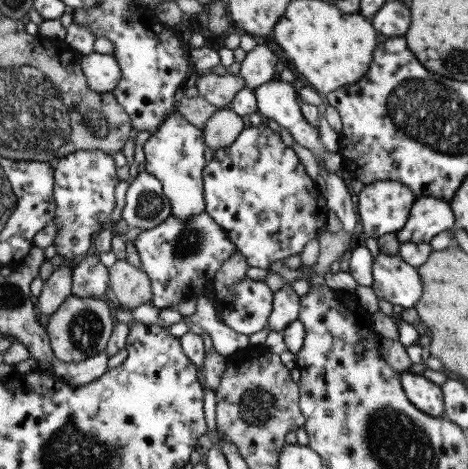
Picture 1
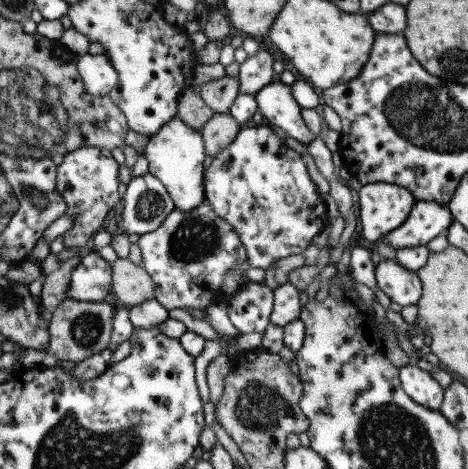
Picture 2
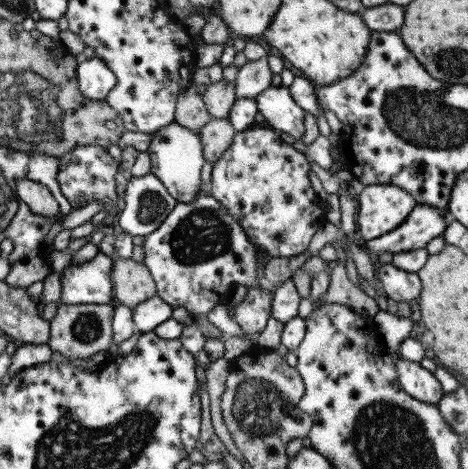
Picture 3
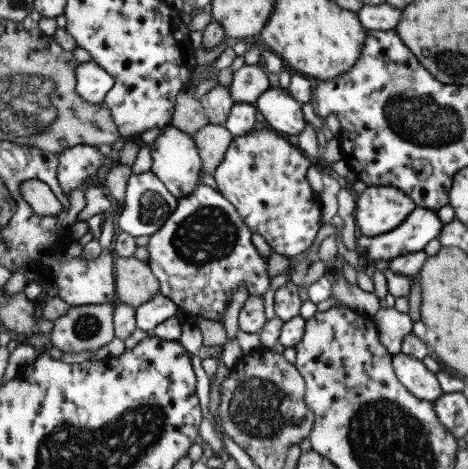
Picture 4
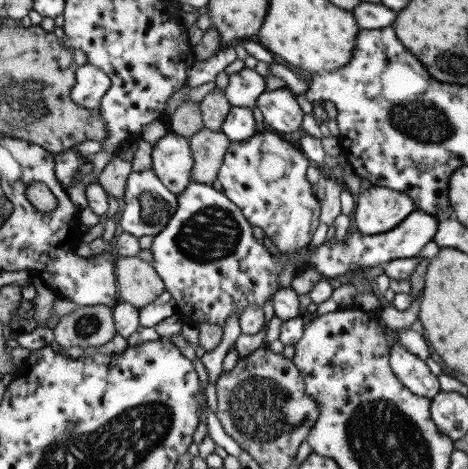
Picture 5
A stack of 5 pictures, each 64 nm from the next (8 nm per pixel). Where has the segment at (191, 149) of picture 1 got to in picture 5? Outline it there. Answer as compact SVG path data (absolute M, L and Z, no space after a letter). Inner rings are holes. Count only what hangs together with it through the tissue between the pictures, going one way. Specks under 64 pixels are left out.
M169 130L153 148L153 170L171 188L173 194L181 196L195 182L193 172L197 160L193 158L191 140Z

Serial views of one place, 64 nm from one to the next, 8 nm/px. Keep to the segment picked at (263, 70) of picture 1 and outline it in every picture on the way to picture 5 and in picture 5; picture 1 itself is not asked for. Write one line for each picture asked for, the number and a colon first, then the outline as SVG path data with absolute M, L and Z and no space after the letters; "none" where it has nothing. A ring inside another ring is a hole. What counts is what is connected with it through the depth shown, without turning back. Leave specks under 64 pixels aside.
2: M261 50L259 54L247 58L245 64L241 64L241 74L239 74L241 90L239 92L257 96L275 78L273 64L275 64L275 58L267 50Z
3: M261 58L255 62L247 62L239 74L237 74L237 82L235 82L235 92L239 96L239 100L243 98L253 98L257 100L259 94L263 94L265 90L271 88L273 82L273 72L269 66L269 58Z
4: M245 64L241 70L235 72L235 78L229 90L237 100L237 104L257 104L257 100L267 90L271 90L271 80L267 76L267 70L263 70L263 66Z
5: M243 68L239 74L229 76L229 86L227 86L227 96L235 106L243 108L253 108L259 104L259 98L267 90L267 80L255 70L255 68Z

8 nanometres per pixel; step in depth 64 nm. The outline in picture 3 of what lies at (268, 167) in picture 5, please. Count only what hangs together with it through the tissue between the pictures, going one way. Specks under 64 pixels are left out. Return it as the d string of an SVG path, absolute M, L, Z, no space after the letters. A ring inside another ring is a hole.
M251 128L245 132L239 132L235 142L229 146L229 150L221 156L217 164L213 164L211 172L211 194L243 224L247 230L247 236L251 238L251 244L255 248L263 248L267 254L267 260L271 258L291 258L301 256L313 236L313 232L325 222L325 206L315 196L315 192L309 186L307 178L309 166L301 152L293 152L291 146L285 146L281 142L281 136L277 130L269 128Z

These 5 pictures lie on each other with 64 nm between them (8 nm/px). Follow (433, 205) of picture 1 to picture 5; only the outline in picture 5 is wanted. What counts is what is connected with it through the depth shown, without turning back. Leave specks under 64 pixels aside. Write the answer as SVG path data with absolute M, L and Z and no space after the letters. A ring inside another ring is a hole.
M193 182L191 188L187 188L187 192L183 192L179 196L179 212L175 214L175 218L167 224L167 228L155 236L153 246L151 246L151 254L155 258L155 270L159 272L159 276L165 280L165 288L167 292L175 298L177 302L177 316L183 318L185 324L199 328L201 324L219 324L225 326L227 318L237 310L239 316L247 306L261 306L267 302L267 298L273 298L279 290L279 274L283 272L283 268L289 264L289 260L299 258L299 262L295 260L295 272L311 268L317 270L327 282L339 284L343 280L347 280L347 276L351 276L355 270L369 270L371 266L385 266L393 260L399 258L413 258L419 254L419 250L433 242L435 232L437 232L437 222L439 218L421 212L421 210L413 210L397 228L385 232L385 234L361 234L357 230L349 230L345 244L337 244L335 238L331 240L331 244L321 244L317 248L315 254L305 254L305 250L297 250L297 252L281 252L279 256L273 256L263 244L257 242L257 238L253 236L253 224L247 220L247 216L243 214L243 208L239 208L225 192L215 190L209 184L197 184Z

